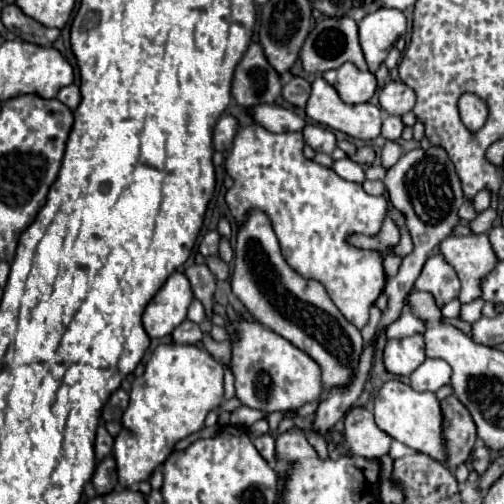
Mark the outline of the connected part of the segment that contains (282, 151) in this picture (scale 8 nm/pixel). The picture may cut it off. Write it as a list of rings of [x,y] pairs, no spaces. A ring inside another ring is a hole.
[[[261,124],[241,128],[227,158],[227,172],[235,184],[225,200],[239,222],[251,210],[267,214],[289,266],[305,278],[319,280],[339,312],[353,326],[363,328],[369,320],[369,308],[385,286],[383,252],[355,248],[345,240],[353,232],[379,234],[389,202],[385,196],[367,194],[361,184],[339,178],[331,168],[307,160],[303,144],[301,132],[275,134]]]

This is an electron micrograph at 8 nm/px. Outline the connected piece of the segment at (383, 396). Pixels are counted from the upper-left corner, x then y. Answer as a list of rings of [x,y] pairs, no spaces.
[[[387,380],[373,400],[375,424],[397,442],[423,452],[439,462],[445,460],[445,440],[441,436],[441,408],[433,392],[417,392],[401,380]]]

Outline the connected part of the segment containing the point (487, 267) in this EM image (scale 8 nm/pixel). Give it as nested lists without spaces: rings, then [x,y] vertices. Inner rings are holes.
[[[487,234],[447,236],[439,244],[439,252],[461,280],[459,300],[471,302],[479,298],[481,278],[487,276],[497,264],[497,256],[489,244]]]

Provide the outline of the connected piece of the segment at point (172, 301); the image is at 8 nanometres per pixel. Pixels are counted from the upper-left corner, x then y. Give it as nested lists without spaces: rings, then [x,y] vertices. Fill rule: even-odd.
[[[173,272],[145,308],[143,326],[147,334],[151,338],[169,336],[185,320],[193,298],[189,278],[183,272]]]

